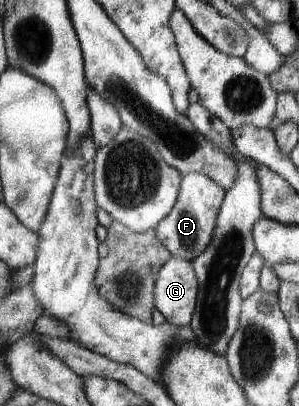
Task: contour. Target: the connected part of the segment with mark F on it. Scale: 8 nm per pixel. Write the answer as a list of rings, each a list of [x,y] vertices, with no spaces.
[[[201,173],[182,175],[177,202],[171,212],[154,228],[159,242],[172,257],[192,262],[206,251],[211,242],[218,214],[226,192]]]

